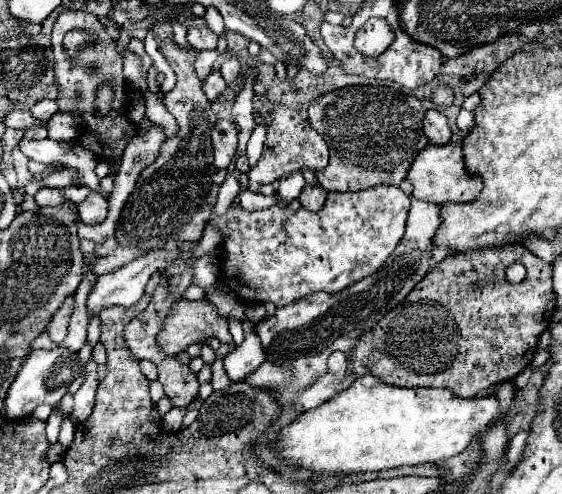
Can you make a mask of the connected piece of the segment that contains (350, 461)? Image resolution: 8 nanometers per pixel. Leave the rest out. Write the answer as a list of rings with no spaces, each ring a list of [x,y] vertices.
[[[358,377],[348,389],[326,401],[324,405],[302,413],[292,425],[288,425],[278,443],[278,455],[290,459],[294,465],[308,469],[316,475],[322,473],[366,473],[382,471],[402,465],[420,465],[436,463],[448,457],[454,457],[468,449],[470,441],[480,433],[490,429],[496,421],[496,397],[474,397],[462,399],[456,397],[450,389],[396,389],[396,385],[384,385],[376,377]]]

